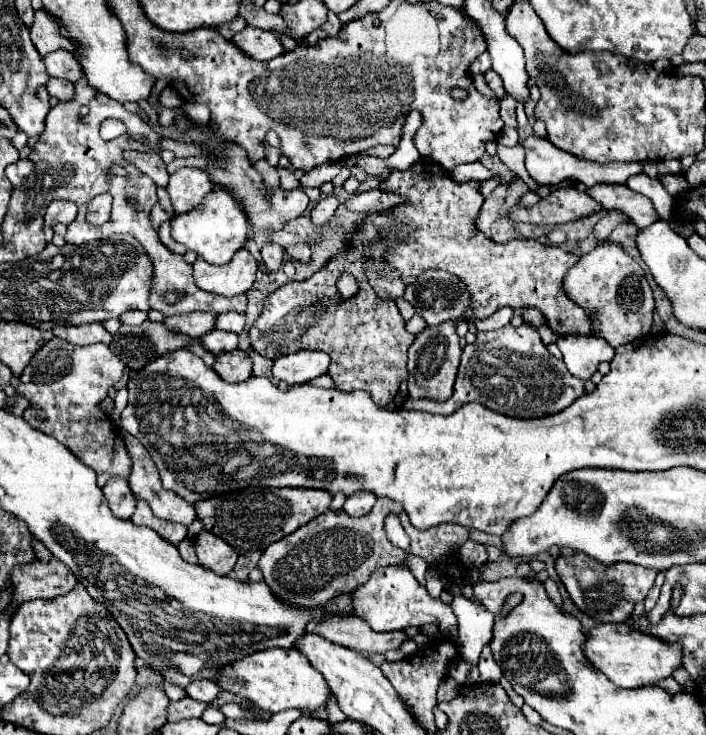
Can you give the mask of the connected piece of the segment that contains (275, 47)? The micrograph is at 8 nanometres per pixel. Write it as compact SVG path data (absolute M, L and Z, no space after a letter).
M246 26L242 32L234 34L230 42L238 46L238 50L242 50L242 54L246 54L248 58L254 58L260 62L268 62L284 54L280 38L270 30L262 30L262 28Z

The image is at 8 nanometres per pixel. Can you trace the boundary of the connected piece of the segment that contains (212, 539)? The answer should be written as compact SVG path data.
M202 530L194 542L196 548L196 556L200 560L202 566L206 566L208 570L214 570L220 576L226 576L232 572L238 554L218 536Z

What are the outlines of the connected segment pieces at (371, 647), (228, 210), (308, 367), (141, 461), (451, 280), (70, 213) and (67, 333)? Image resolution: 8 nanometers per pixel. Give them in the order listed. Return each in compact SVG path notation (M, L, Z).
M338 616L324 622L312 622L308 632L320 634L326 640L352 648L364 654L384 654L388 650L398 650L402 642L408 640L406 632L374 632L370 624L358 616Z
M222 190L208 192L202 198L202 204L198 204L194 210L190 210L182 216L176 216L172 220L172 238L176 242L184 244L188 250L196 252L206 262L210 262L214 266L224 266L244 246L248 232L250 232L248 218L242 212L242 208L238 208L238 206L240 204L228 192L222 192Z
M294 352L288 356L282 356L274 362L272 372L276 380L284 380L292 386L306 384L318 376L324 376L330 366L330 356L324 352Z
M124 434L124 442L128 448L128 454L132 458L132 476L130 476L130 490L136 498L146 500L154 512L154 516L166 520L190 526L196 520L194 506L186 504L182 498L178 498L174 492L168 492L160 484L158 470L148 454L148 450L130 434Z
M426 270L414 284L406 286L404 298L428 326L460 318L470 308L466 286L444 270Z
M54 200L48 210L46 210L46 226L54 226L54 224L70 224L76 218L76 204L74 202L66 202L66 200Z
M100 324L56 326L52 332L54 332L54 336L58 336L70 344L78 344L78 346L88 346L88 344L96 344L96 342L104 342L104 344L112 342L112 334L106 332Z

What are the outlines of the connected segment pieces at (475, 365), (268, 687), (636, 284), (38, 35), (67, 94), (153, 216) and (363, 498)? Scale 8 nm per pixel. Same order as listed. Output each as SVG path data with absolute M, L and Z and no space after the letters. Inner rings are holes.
M512 324L490 330L490 332L476 332L476 342L468 344L462 352L462 362L458 368L458 378L454 384L454 394L446 402L432 402L432 400L406 400L406 410L426 410L432 414L452 414L460 406L468 402L480 402L486 408L500 412L504 416L514 418L542 418L550 414L558 414L564 408L568 408L574 400L578 400L584 394L584 382L574 378L562 360L554 358L544 342L540 340L540 334L530 328L528 324L522 324L514 328ZM538 374L542 374L544 382L548 384L544 390L550 388L550 396L546 400L546 394L542 394L542 386L538 384Z
M270 648L262 652L248 654L238 662L230 662L230 666L222 668L216 682L222 690L248 698L260 710L268 710L272 714L282 712L286 708L300 708L304 714L310 714L312 708L326 704L330 696L330 688L318 670L314 670L304 654L298 650L284 650L284 648Z
M604 242L604 246L582 256L578 266L568 270L562 286L570 300L578 302L584 310L590 310L590 318L594 318L594 334L606 338L612 348L650 334L654 314L652 290L640 264L634 262L620 246Z
M38 10L34 14L34 24L30 28L30 36L32 42L36 46L36 50L40 52L40 56L44 58L46 54L54 52L54 50L66 49L76 55L76 48L72 44L68 44L62 36L58 36L58 24L52 16L48 16L44 10Z
M50 78L46 88L48 88L50 96L54 96L58 100L64 100L64 102L72 100L72 96L74 96L74 84L66 82L66 80L60 80L60 78Z
M156 204L156 206L150 210L150 222L154 224L154 228L160 228L160 224L162 224L162 222L168 222L168 220L170 220L170 214L168 214L162 206Z
M358 492L346 498L344 512L350 516L364 516L372 510L374 502L376 502L376 496L372 492Z

